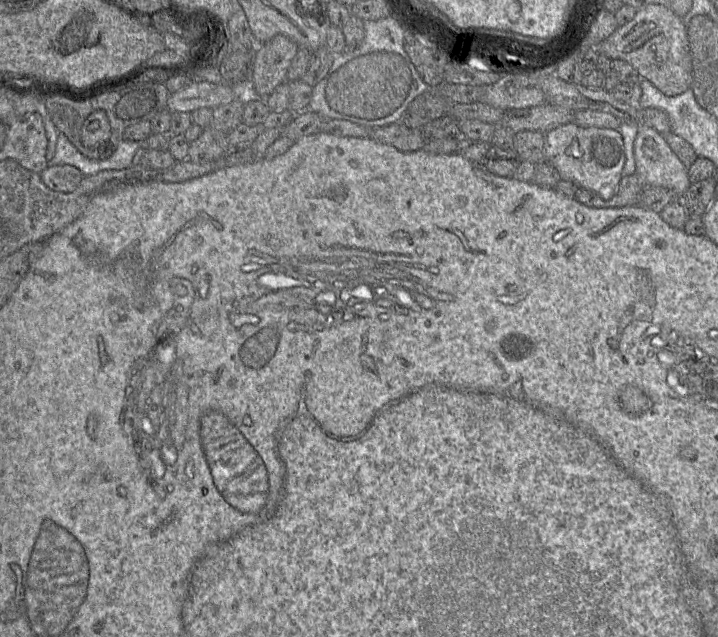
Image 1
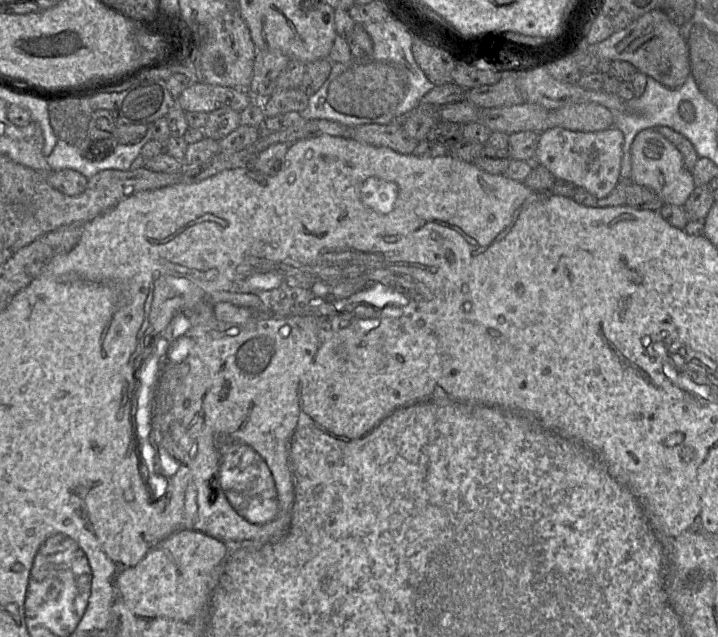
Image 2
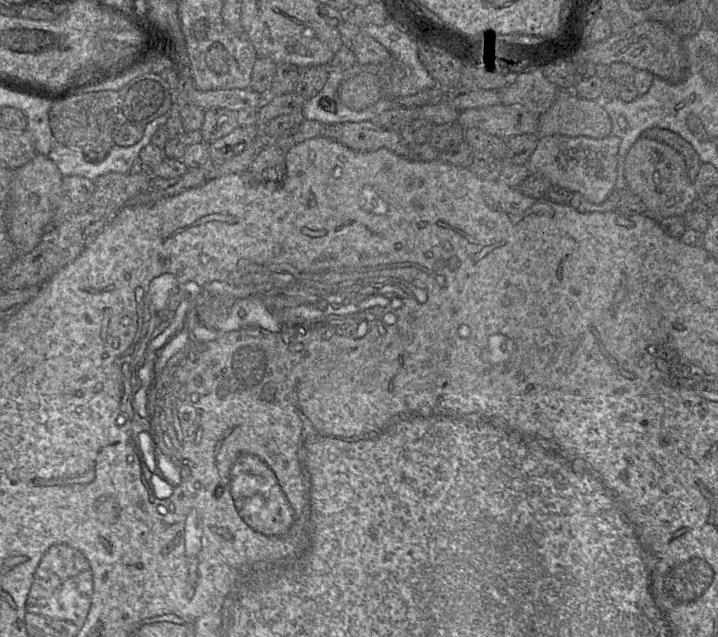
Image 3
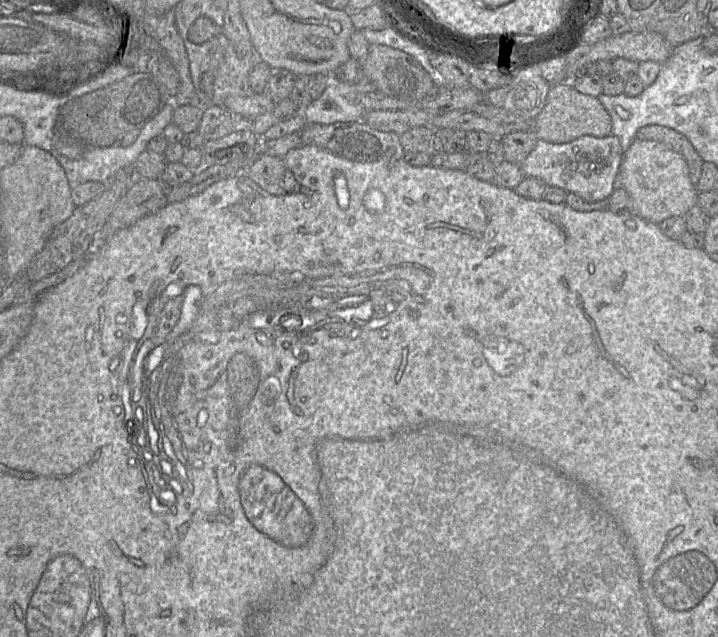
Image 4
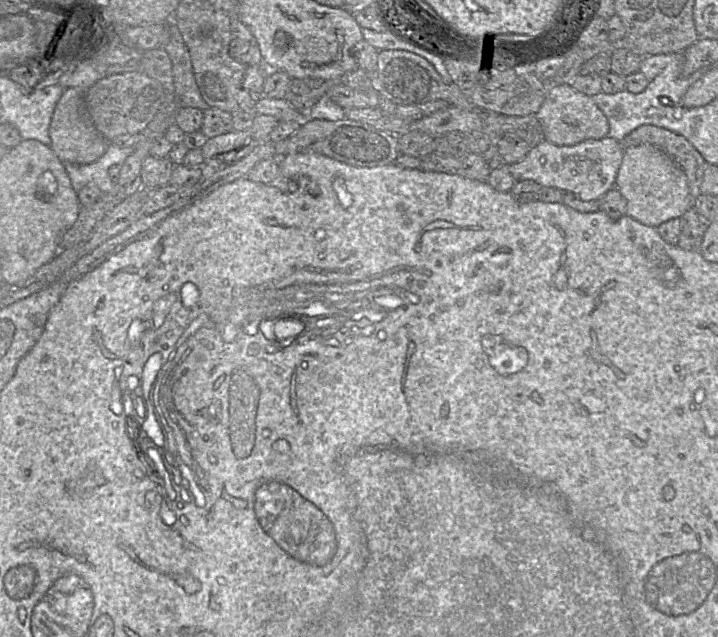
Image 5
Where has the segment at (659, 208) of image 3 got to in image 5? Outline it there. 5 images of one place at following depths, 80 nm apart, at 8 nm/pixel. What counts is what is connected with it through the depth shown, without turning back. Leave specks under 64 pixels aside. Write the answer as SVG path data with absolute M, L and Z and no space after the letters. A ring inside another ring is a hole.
M651 144L624 147L615 188L626 199L626 215L654 228L668 220L681 218L692 207L692 197L684 171L667 153Z

